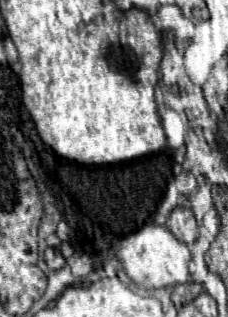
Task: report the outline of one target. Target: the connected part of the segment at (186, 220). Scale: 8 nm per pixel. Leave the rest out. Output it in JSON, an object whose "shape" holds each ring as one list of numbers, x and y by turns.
{"shape":[[176,207,170,213,170,219,166,223,166,227,178,237,182,239,186,245,192,245,198,237,198,223,196,217,192,213,192,209,184,209,184,207]]}

